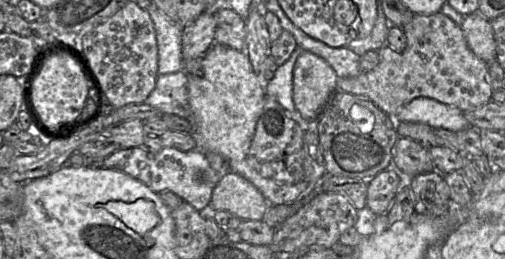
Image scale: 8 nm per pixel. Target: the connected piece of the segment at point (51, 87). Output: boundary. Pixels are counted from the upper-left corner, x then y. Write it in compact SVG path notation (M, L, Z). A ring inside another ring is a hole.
M60 48L48 53L32 86L32 102L42 122L49 128L57 128L75 119L82 112L87 96L86 77L79 62Z

